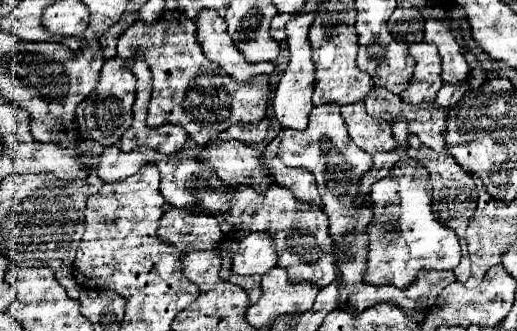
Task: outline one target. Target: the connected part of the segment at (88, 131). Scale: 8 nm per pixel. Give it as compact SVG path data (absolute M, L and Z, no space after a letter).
M112 57L104 63L100 81L96 89L80 103L78 107L78 127L86 139L92 139L100 143L102 147L116 145L118 139L124 135L126 127L132 123L132 105L134 105L134 91L136 91L136 79L134 73L122 63L122 59Z

